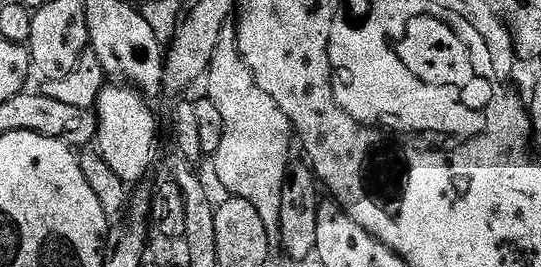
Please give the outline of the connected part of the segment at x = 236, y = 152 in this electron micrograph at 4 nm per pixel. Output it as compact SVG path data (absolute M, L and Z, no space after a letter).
M225 26L215 49L215 57L207 72L208 102L213 103L222 119L222 144L212 156L213 171L217 179L229 190L230 196L246 199L255 205L255 213L263 217L263 225L270 233L280 228L279 207L283 205L283 181L291 166L289 142L294 142L295 132L289 118L259 89L247 61L241 56L237 33Z

